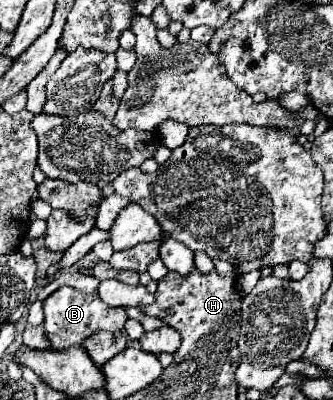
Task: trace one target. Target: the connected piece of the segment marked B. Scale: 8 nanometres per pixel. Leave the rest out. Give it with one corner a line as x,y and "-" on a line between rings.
62,287
44,301
44,331
50,339
50,349
66,351
82,345
90,335
98,331
120,331
126,323
126,311
122,307
108,307
98,293
80,293
72,287

